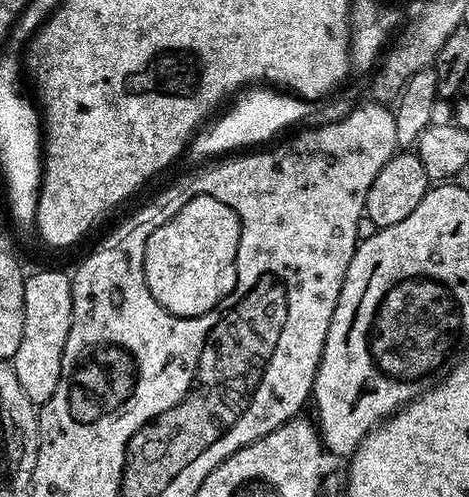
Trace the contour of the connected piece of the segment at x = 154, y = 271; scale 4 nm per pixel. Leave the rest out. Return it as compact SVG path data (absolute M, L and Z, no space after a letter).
M198 194L183 203L176 216L164 222L148 238L144 250L144 280L148 292L170 314L181 318L199 318L207 314L236 284L235 258L239 250L239 217L211 194Z

